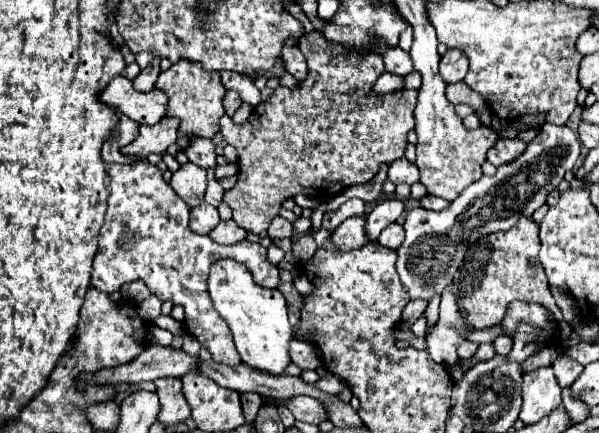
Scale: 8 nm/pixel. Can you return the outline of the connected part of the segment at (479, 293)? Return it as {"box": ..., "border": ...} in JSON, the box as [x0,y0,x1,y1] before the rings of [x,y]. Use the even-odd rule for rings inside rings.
{"box":[452,218,562,330],"border":[[[520,218],[508,232],[482,236],[468,248],[464,264],[460,266],[458,274],[454,274],[452,282],[458,312],[464,318],[466,326],[474,330],[498,326],[504,320],[510,304],[516,300],[542,304],[556,316],[558,322],[562,320],[562,312],[548,290],[548,280],[538,260],[538,252],[538,224],[534,224],[532,218]]]}

